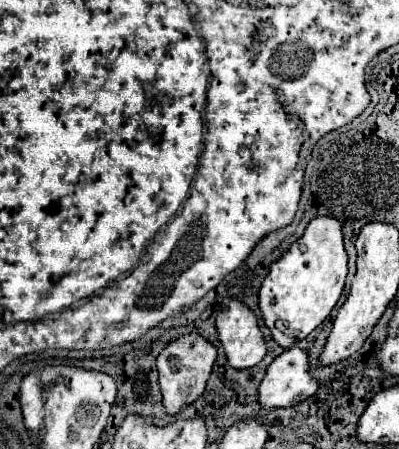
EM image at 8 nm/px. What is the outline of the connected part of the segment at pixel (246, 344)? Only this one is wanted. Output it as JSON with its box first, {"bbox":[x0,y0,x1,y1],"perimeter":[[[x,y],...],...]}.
{"bbox":[215,298,265,370],"perimeter":[[[237,298],[225,300],[215,320],[217,338],[227,356],[227,364],[235,370],[253,368],[265,356],[265,340],[255,314]]]}

